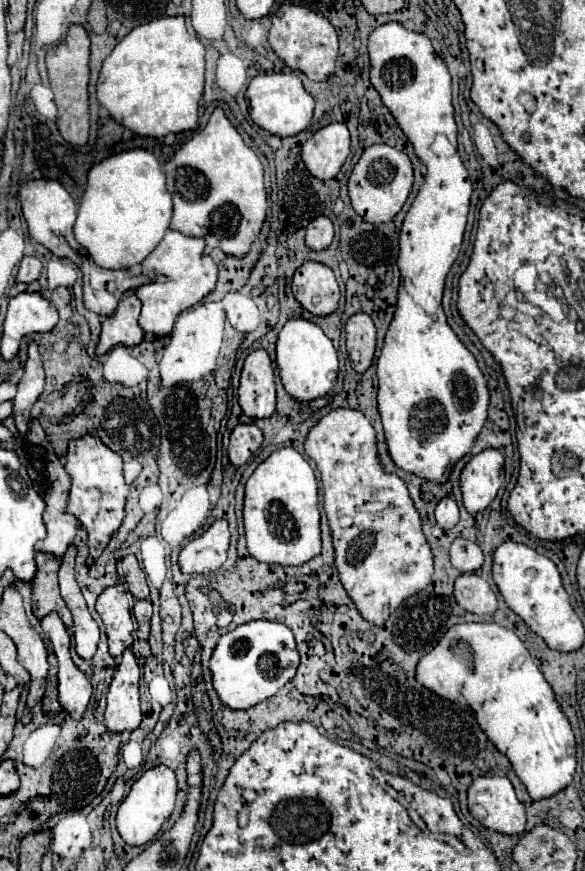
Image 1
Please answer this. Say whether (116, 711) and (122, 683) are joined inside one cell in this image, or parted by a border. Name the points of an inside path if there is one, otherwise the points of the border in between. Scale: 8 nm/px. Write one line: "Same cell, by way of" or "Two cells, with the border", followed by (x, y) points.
Same cell, by way of (122, 698)

